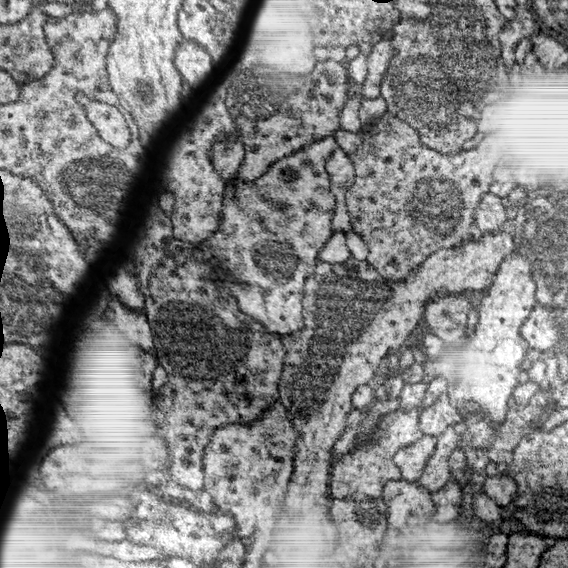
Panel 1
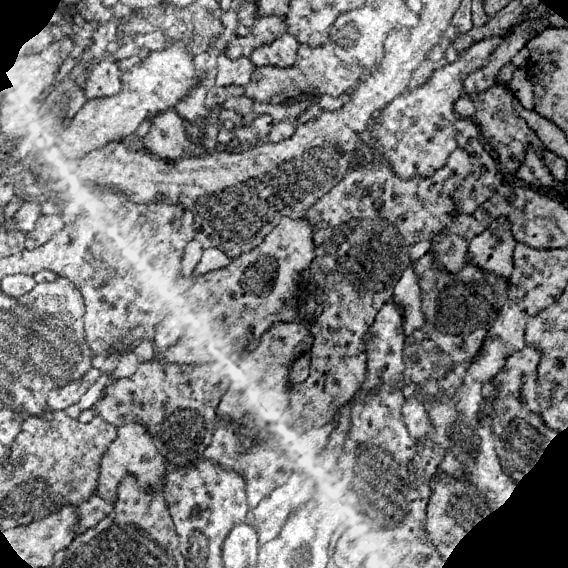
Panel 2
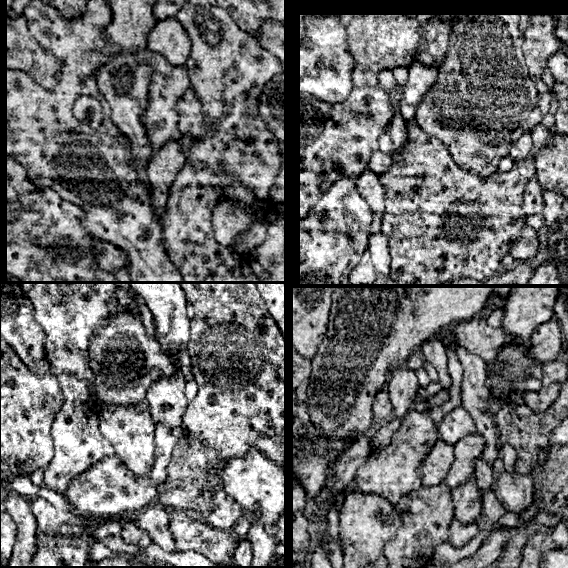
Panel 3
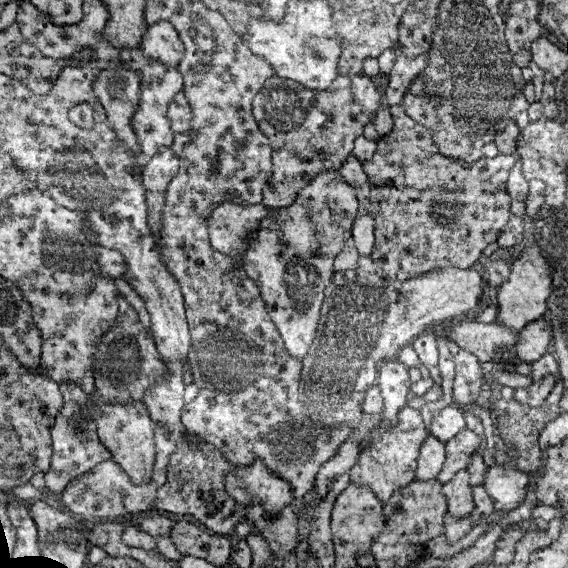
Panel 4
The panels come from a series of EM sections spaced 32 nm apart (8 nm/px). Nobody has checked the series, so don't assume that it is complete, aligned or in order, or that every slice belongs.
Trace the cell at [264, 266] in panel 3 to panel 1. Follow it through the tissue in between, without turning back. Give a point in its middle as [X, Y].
[275, 222]

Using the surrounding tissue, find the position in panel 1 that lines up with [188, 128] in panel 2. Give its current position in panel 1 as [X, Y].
[440, 344]

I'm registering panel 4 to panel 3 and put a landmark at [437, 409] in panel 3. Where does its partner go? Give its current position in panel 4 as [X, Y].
[428, 406]

